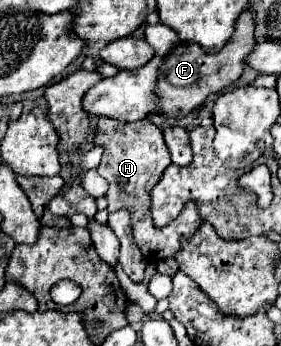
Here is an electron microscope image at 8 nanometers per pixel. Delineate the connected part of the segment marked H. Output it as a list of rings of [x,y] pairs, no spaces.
[[[100,117],[96,125],[96,143],[104,145],[102,163],[98,165],[98,173],[108,181],[110,189],[106,193],[108,211],[116,211],[120,207],[128,207],[132,211],[132,231],[136,245],[142,255],[150,263],[158,263],[162,259],[174,257],[182,251],[182,239],[190,239],[194,231],[200,229],[202,219],[197,205],[189,201],[180,215],[166,227],[156,229],[150,217],[150,191],[154,183],[160,181],[164,169],[170,165],[170,151],[164,145],[164,137],[160,127],[152,121],[142,119],[136,123],[122,123],[108,117]]]

